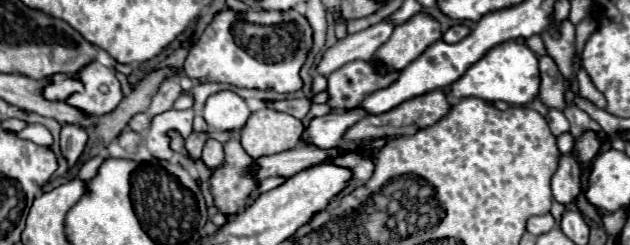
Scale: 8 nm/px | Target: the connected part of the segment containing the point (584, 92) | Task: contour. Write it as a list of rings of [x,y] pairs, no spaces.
[[[584,68],[578,70],[576,80],[578,80],[578,86],[580,86],[580,96],[582,96],[582,98],[590,100],[590,102],[596,104],[598,108],[606,108],[606,98],[604,98],[604,94],[592,84],[592,80],[588,78],[588,74],[586,74]]]

